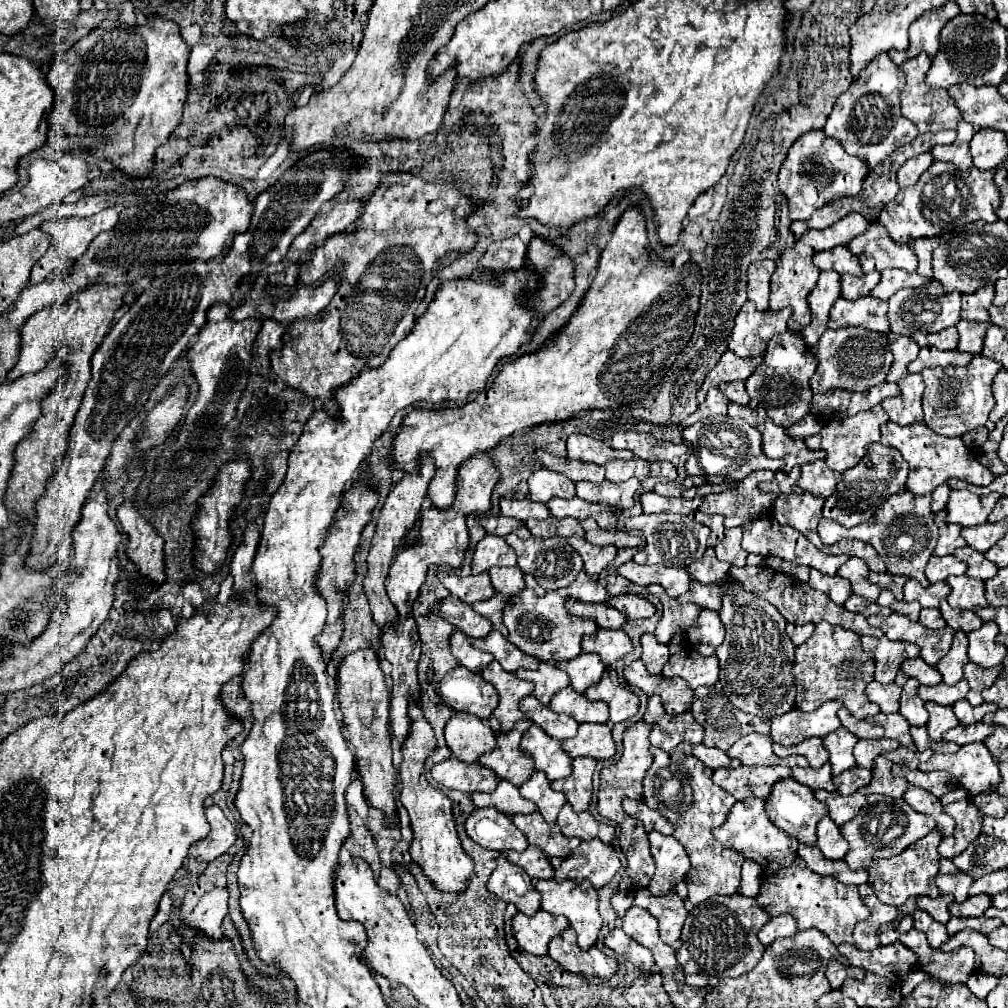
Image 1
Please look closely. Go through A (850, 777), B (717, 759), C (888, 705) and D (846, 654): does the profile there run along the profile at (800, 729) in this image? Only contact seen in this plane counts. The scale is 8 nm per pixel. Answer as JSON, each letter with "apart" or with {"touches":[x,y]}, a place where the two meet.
{"A":"apart","B":"apart","C":"apart","D":{"touches":[820,706]}}

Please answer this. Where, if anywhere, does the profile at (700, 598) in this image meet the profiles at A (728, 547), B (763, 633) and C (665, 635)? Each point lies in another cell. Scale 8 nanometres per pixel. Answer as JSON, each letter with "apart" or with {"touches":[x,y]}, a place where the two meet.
{"A":"apart","B":{"touches":[705,583]},"C":{"touches":[690,602]}}

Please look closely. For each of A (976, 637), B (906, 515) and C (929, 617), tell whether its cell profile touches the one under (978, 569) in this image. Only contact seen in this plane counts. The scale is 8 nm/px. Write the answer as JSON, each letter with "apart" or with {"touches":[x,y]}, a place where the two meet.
{"A":"apart","B":"apart","C":"apart"}

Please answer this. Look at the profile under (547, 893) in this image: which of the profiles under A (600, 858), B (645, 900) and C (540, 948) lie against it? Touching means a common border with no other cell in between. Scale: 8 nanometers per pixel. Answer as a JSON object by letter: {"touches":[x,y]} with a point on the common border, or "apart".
{"A":{"touches":[576,882]},"B":"apart","C":{"touches":[556,915]}}

